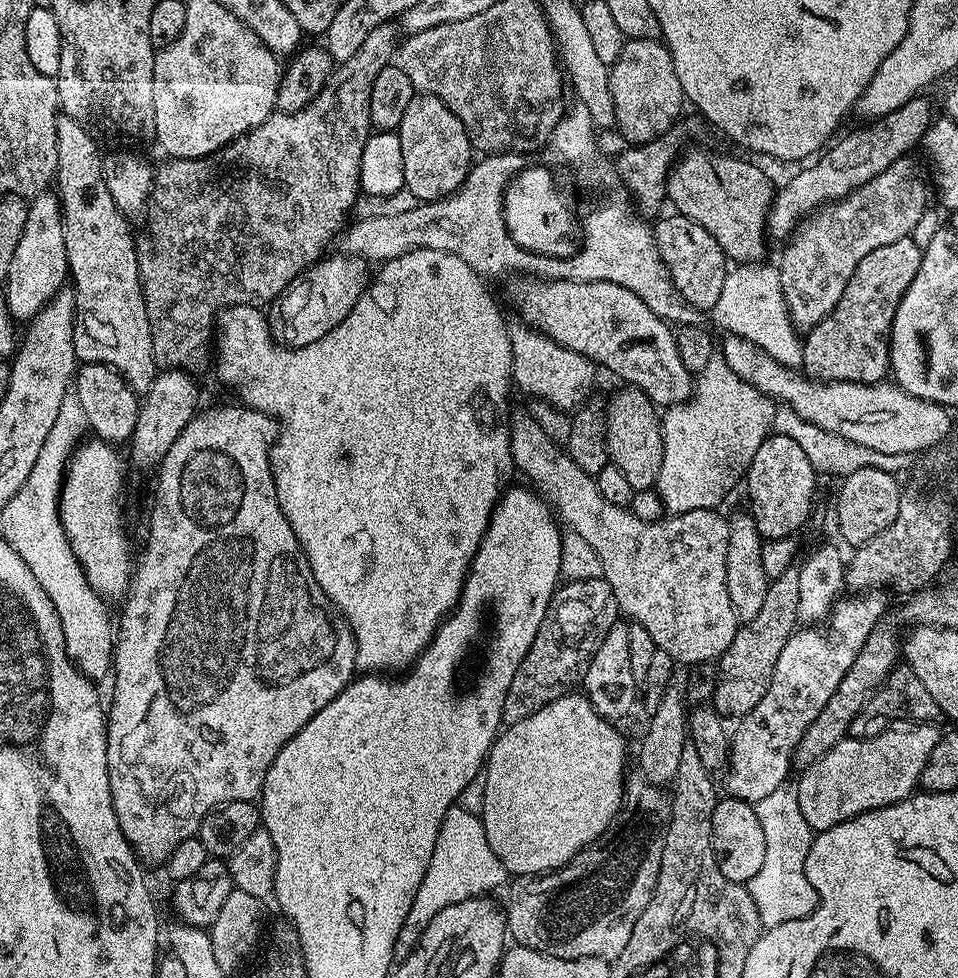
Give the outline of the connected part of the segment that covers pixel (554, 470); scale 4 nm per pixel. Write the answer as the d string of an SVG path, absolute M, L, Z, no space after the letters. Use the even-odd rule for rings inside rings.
M527 411L511 413L508 433L513 465L517 469L520 467L533 480L531 483L538 489L539 495L548 501L555 515L565 525L568 523L567 527L576 532L578 538L586 538L586 546L598 554L598 562L602 562L604 571L602 578L610 590L614 590L621 613L625 617L628 615L629 621L646 626L656 647L666 650L677 665L699 666L719 661L730 642L734 642L738 627L730 606L730 594L726 594L726 546L730 542L728 520L720 517L719 511L707 508L677 512L656 521L642 521L628 508L606 502L595 479L587 476L569 458L567 451L544 433Z

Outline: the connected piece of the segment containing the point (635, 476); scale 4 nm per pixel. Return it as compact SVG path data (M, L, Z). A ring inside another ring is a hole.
M624 386L621 389L621 392L616 392L609 398L604 417L604 437L608 443L608 458L611 464L618 466L618 470L622 470L633 490L651 489L658 478L658 470L662 470L664 435L660 433L661 417L658 415L657 405L653 404L645 392L631 386Z

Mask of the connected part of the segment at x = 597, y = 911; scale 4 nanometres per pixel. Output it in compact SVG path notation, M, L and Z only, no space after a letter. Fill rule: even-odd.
M639 774L629 775L624 782L624 797L620 812L612 821L612 827L593 844L583 848L569 864L555 868L553 872L542 872L539 876L517 876L507 885L508 908L506 907L506 932L517 945L554 958L602 958L616 960L630 934L634 922L646 910L658 882L658 870L662 866L662 846L668 829L672 802L669 793L659 784L651 784Z

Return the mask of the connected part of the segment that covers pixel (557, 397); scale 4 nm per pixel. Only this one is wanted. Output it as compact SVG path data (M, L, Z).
M524 322L509 323L508 337L512 347L512 383L517 389L521 388L528 396L536 396L541 401L547 402L551 408L558 408L562 412L571 413L581 407L588 396L588 391L592 388L592 379L598 373L597 365L586 359L582 354L570 350L566 346L560 346L548 336L537 331L534 327L529 327Z

